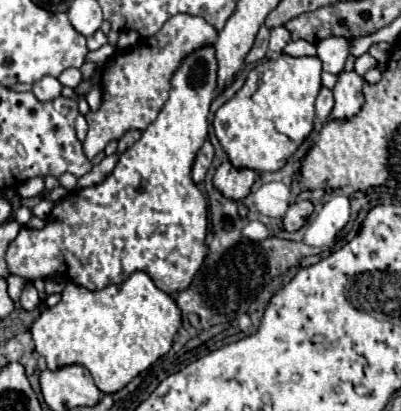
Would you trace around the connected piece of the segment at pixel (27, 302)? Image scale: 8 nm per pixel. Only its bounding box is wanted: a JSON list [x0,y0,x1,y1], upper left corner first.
[20,283,40,311]

